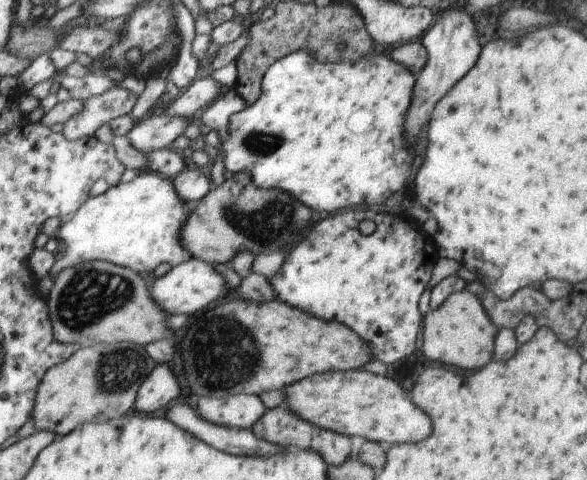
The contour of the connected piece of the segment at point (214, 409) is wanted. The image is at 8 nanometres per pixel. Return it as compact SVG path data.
M236 394L227 397L201 396L197 414L227 428L251 429L266 412L259 395Z

